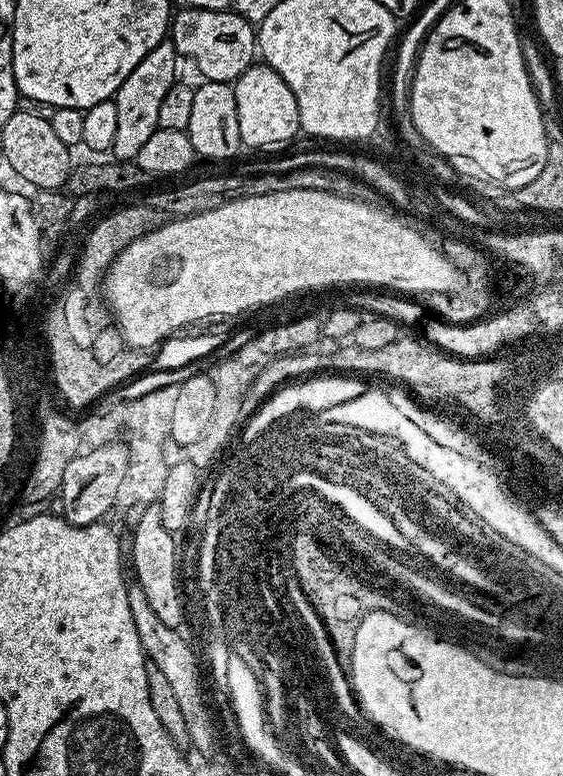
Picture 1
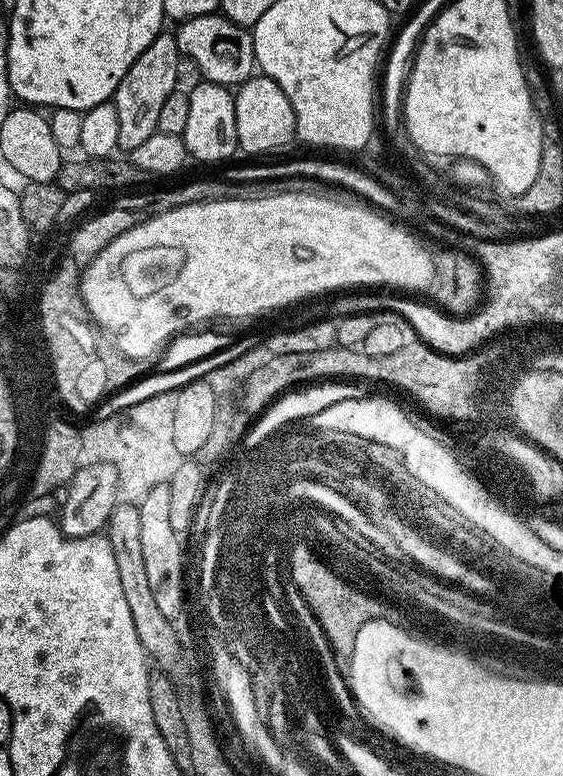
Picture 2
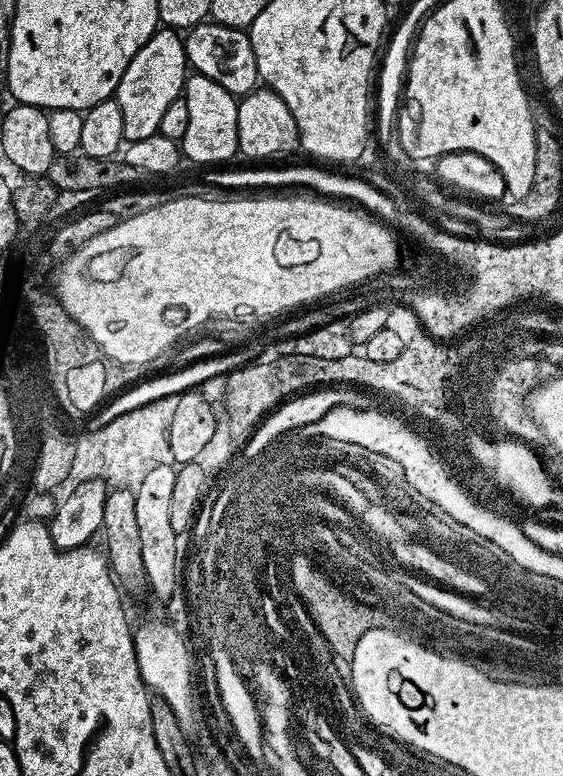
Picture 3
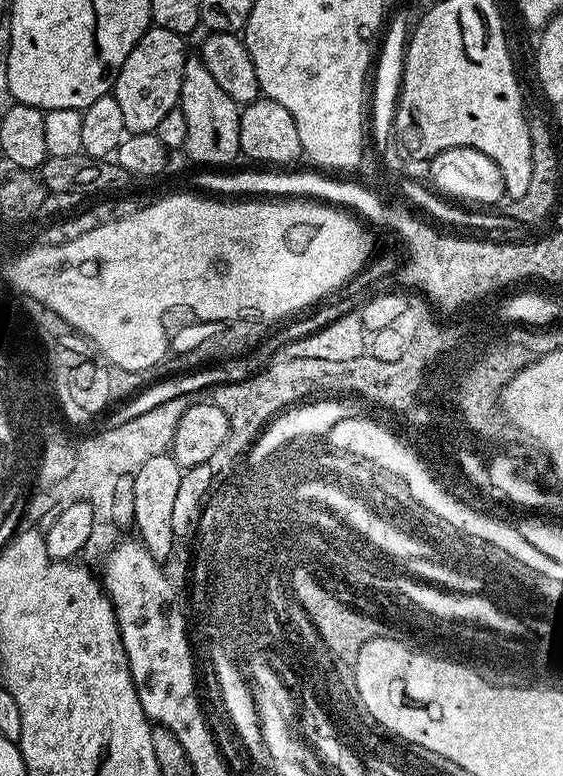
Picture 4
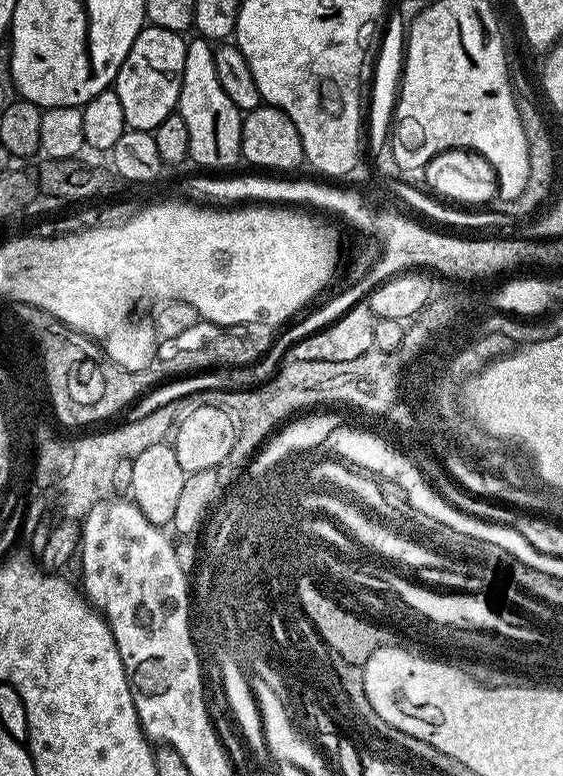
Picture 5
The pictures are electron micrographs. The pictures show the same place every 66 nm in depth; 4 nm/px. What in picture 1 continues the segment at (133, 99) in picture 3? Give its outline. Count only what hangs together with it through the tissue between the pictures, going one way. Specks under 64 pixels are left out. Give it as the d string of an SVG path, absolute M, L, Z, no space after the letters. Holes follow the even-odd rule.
M165 38L122 82L122 86L115 94L116 105L118 106L118 126L114 133L114 146L111 155L118 160L135 161L138 150L142 150L143 144L150 139L160 127L158 122L158 109L162 106L162 98L166 98L166 90L170 90L172 84L177 83L176 60L178 53L171 39Z

